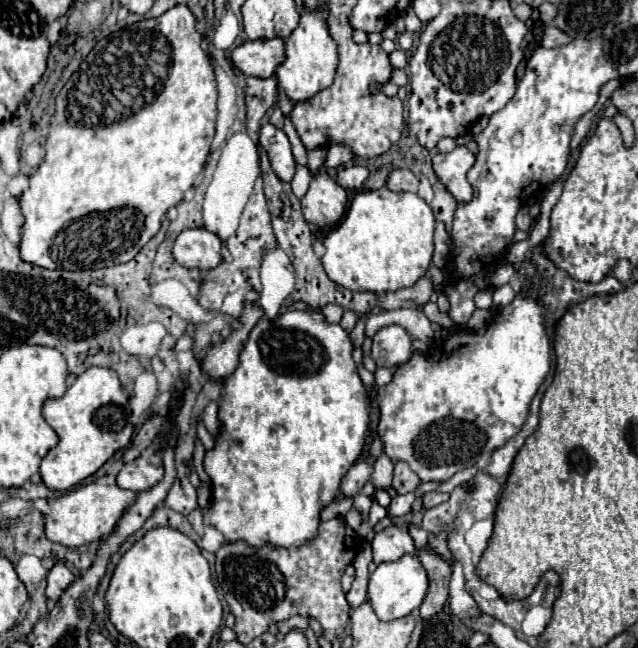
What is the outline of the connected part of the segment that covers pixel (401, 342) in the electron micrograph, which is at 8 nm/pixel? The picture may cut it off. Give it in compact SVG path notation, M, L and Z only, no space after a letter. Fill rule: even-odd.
M384 326L372 338L372 358L378 368L396 368L410 360L412 340L402 326Z

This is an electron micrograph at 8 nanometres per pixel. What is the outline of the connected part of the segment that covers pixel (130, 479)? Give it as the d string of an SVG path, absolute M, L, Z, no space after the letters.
M156 452L152 456L140 456L128 464L118 474L118 486L134 492L144 492L162 482L164 464L162 456Z

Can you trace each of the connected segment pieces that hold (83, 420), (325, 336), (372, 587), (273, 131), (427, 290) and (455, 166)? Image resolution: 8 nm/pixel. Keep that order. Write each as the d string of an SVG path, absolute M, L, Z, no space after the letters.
M92 366L76 378L62 398L46 400L44 420L54 428L60 442L52 448L40 466L44 484L54 492L66 492L102 468L118 450L130 446L134 426L130 422L128 396L122 390L118 374L110 368Z
M286 310L276 320L260 320L252 332L250 338L240 352L240 364L234 370L232 376L224 382L224 394L218 410L218 420L222 424L222 432L214 436L214 448L206 452L204 458L204 470L210 476L212 482L212 500L210 506L204 510L204 526L214 526L220 530L226 538L226 542L246 542L248 546L262 548L264 544L282 546L282 548L298 548L306 544L308 540L314 540L318 534L320 524L320 512L330 502L336 500L340 494L340 482L350 470L350 466L358 460L358 456L364 450L366 444L366 432L368 432L368 404L366 404L366 388L362 386L362 380L358 376L358 366L352 358L352 344L348 334L340 328L340 324L326 324L322 312L318 310Z
M404 556L398 562L382 562L370 574L368 584L368 602L372 604L376 616L382 622L392 622L412 614L412 610L420 608L428 590L428 576L416 556Z
M264 124L260 130L260 146L268 152L268 158L276 176L282 182L290 182L296 174L296 162L284 130L274 128L272 124Z
M430 276L420 278L420 282L416 282L410 288L402 288L396 292L388 292L380 296L380 308L382 310L394 310L394 308L422 308L428 300L430 294L434 292L432 280Z
M456 146L448 154L436 154L432 158L434 172L438 180L450 190L458 202L472 200L472 186L468 182L468 172L474 166L476 156L466 146Z

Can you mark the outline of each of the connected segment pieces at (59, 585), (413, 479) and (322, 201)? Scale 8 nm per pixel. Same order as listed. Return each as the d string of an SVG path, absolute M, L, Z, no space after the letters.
M54 564L54 568L48 572L46 580L48 580L46 596L48 596L52 602L58 602L60 596L64 594L64 590L66 590L68 586L72 586L74 576L72 576L72 572L70 572L64 564Z
M400 460L394 462L394 480L392 480L392 486L394 486L394 490L398 494L414 492L420 484L422 484L422 480L418 476L414 476L414 472L410 470L410 466L406 462L400 462Z
M318 172L302 198L302 212L308 224L320 232L332 230L346 214L348 194L326 172Z

